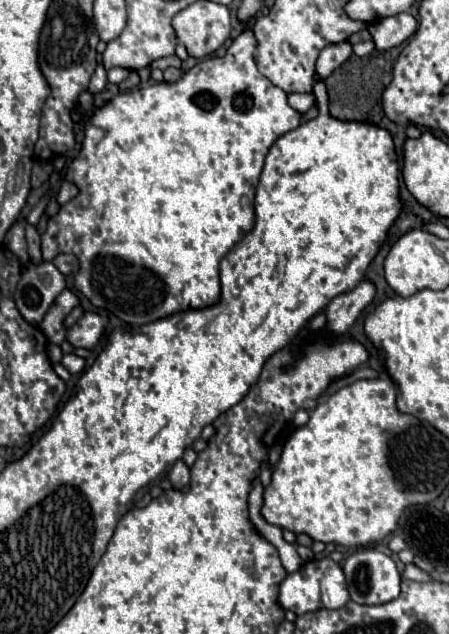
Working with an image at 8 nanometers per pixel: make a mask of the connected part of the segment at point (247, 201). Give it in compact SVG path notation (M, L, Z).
M245 28L229 46L227 54L223 58L207 58L195 64L185 76L181 76L177 82L157 82L149 86L141 86L129 92L123 92L115 96L111 102L107 102L103 108L99 108L93 118L85 124L85 140L79 156L69 164L67 170L67 180L77 184L79 196L75 196L71 202L61 206L55 218L49 220L49 228L59 228L61 232L45 232L41 236L41 254L45 256L43 260L53 260L59 252L63 254L75 254L79 258L79 272L73 274L75 286L93 302L97 308L105 308L113 312L117 318L143 326L161 318L167 318L177 312L185 310L195 310L195 308L207 308L213 306L219 300L221 286L219 286L219 262L221 258L245 236L245 230L251 230L255 224L255 210L253 210L253 200L255 200L255 190L259 184L259 176L263 170L265 156L271 148L271 144L283 136L285 132L293 130L299 126L301 116L295 108L287 104L287 94L273 86L259 70L253 58L253 52L257 48L257 38L253 36L251 28Z

